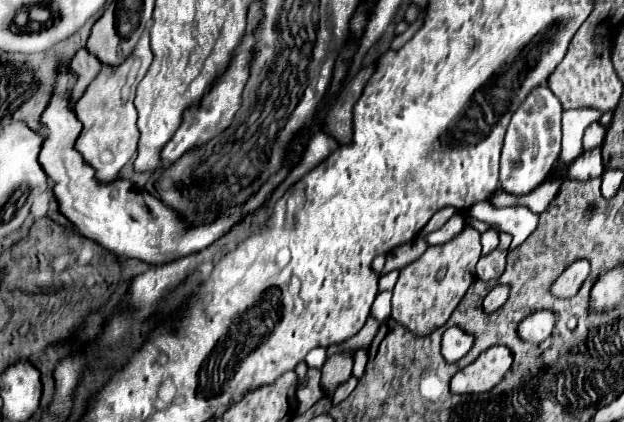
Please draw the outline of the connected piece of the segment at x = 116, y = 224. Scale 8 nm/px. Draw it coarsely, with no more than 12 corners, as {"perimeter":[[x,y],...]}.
{"perimeter":[[73,75],[41,117],[39,163],[61,213],[117,257],[161,265],[211,245],[283,181],[183,229],[147,189],[95,181],[73,147]]}

